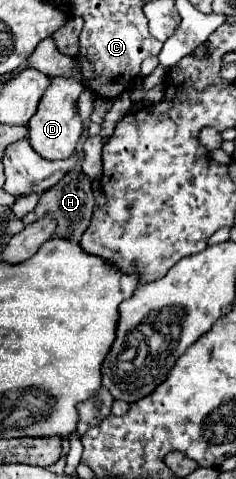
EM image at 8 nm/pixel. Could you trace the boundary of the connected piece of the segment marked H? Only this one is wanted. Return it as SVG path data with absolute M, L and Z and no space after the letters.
M77 165L73 171L69 171L57 185L53 185L51 189L47 189L37 207L35 207L35 213L37 217L43 217L45 213L49 213L51 217L57 219L57 231L55 231L55 237L67 237L71 241L79 241L83 231L87 229L89 225L89 219L91 219L91 213L93 213L93 207L95 207L95 201L93 201L93 193L91 193L91 181L89 177L81 171L81 167Z

